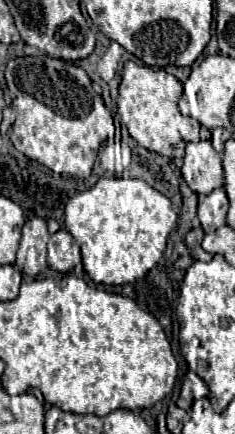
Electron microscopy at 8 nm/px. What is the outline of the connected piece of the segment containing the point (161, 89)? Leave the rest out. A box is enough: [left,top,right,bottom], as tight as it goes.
[117,62,200,158]

